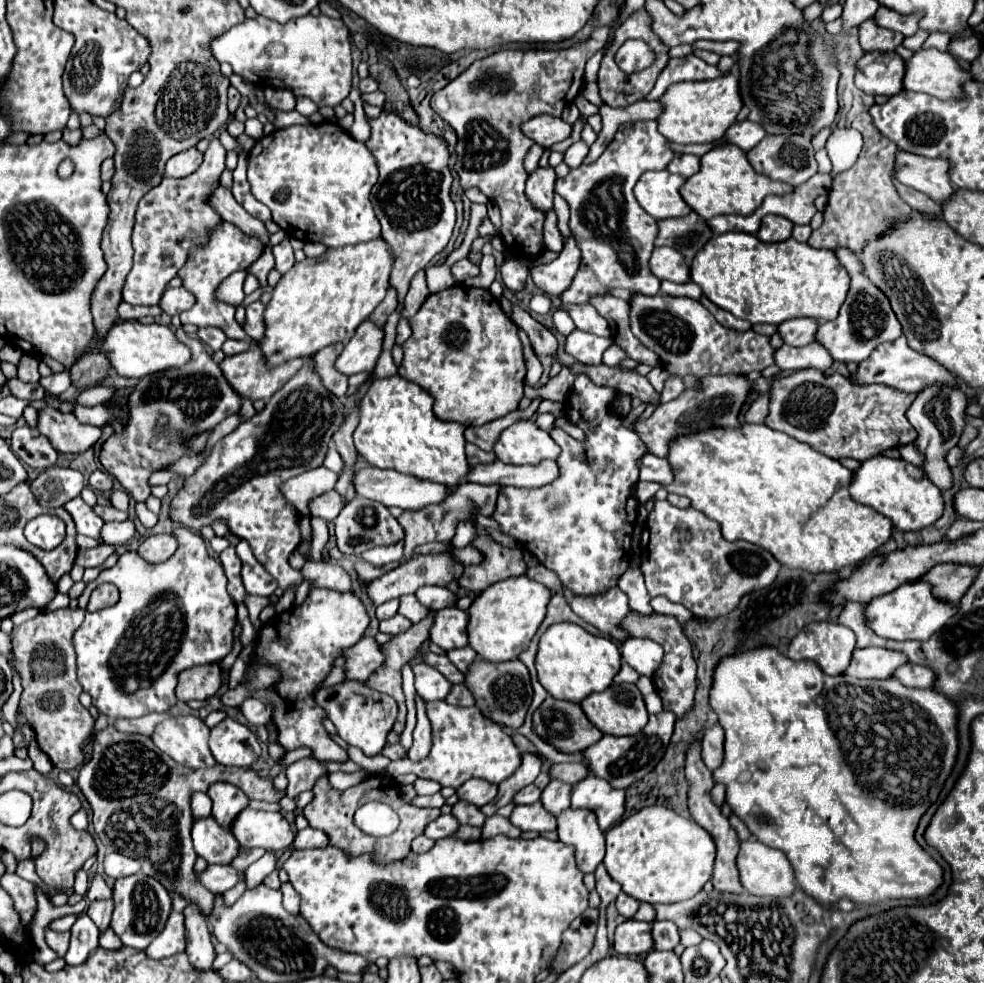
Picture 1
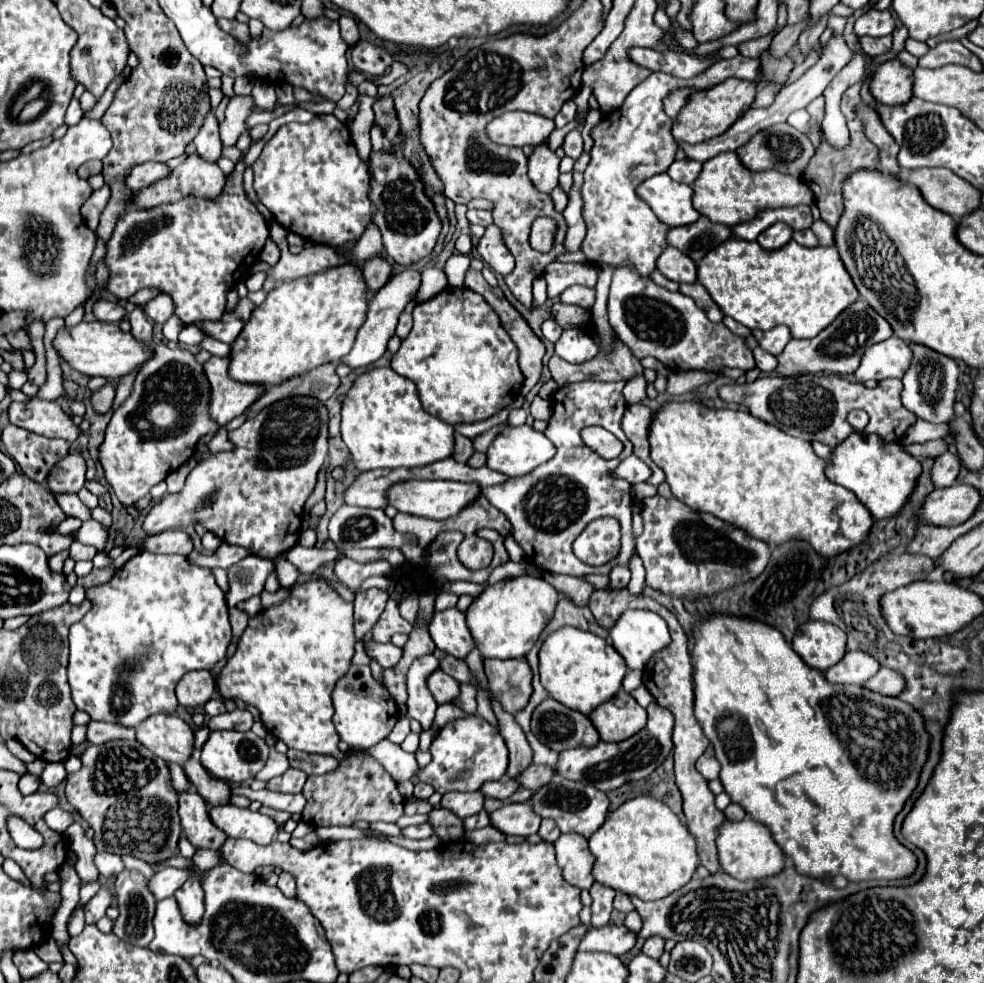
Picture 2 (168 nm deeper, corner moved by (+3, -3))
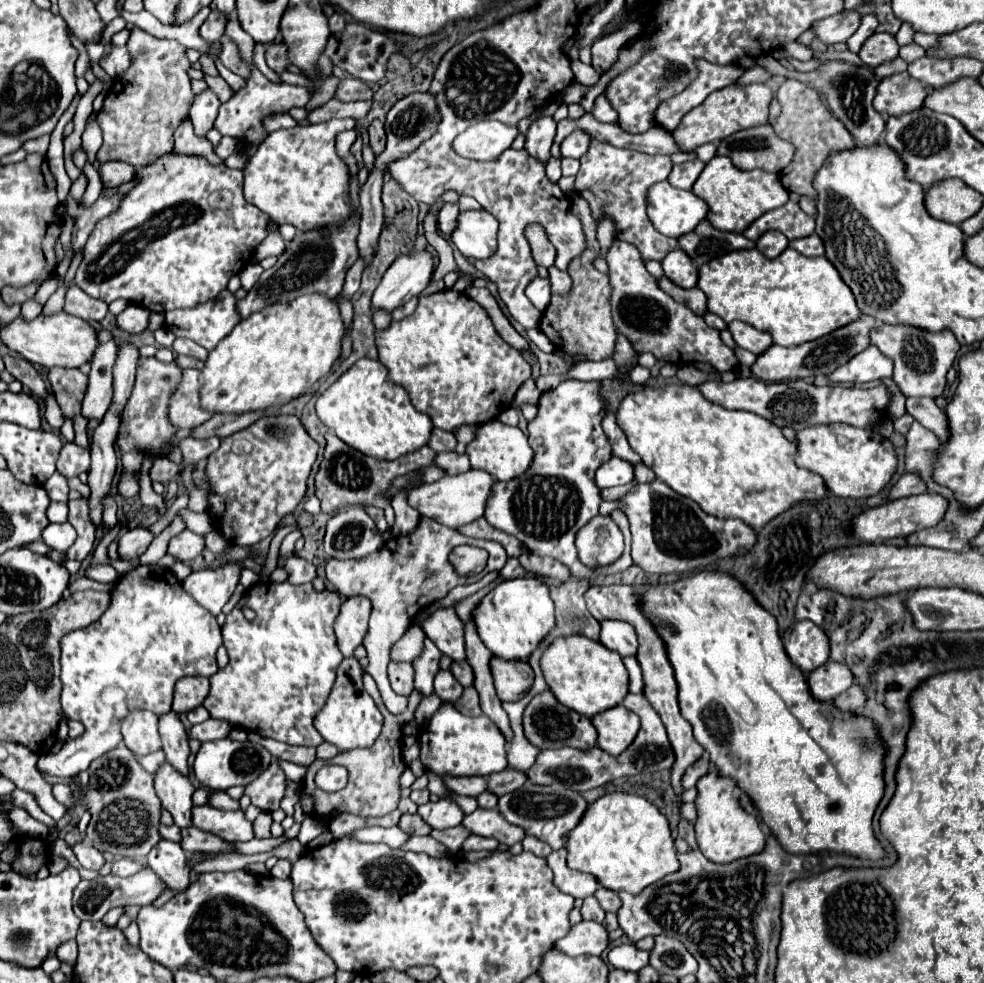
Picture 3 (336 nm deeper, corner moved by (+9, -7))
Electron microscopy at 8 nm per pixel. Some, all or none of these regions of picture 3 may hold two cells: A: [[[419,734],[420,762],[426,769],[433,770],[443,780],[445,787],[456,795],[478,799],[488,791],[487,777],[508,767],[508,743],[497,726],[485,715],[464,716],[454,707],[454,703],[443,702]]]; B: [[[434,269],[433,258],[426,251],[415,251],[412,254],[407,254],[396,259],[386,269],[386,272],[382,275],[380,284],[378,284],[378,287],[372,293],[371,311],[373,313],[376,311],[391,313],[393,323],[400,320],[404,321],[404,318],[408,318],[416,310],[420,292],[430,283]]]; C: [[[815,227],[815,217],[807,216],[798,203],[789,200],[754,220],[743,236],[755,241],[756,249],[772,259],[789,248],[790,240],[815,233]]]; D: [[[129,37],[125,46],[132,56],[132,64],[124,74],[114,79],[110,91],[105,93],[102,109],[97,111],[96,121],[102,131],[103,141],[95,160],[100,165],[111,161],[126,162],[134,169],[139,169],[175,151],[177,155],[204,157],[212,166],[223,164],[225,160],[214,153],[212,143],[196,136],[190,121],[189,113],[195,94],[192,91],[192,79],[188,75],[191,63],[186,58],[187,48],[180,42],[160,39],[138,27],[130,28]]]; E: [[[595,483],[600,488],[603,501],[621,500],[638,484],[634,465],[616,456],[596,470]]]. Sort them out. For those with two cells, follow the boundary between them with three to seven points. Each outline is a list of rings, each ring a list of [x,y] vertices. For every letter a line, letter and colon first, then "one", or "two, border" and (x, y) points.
A: two, border (440, 777), (448, 775), (482, 775), (486, 777)
B: two, border (418, 296), (414, 295), (406, 303), (390, 312)
C: two, border (754, 240), (768, 229), (777, 229), (788, 241)
D: two, border (188, 117), (173, 132), (173, 150)
E: two, border (634, 480), (617, 485), (600, 489)

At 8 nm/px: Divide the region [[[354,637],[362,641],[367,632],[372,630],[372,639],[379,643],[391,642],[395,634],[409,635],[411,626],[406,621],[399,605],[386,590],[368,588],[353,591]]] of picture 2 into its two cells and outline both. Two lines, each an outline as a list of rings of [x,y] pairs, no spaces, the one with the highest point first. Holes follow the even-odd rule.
[[[374,587],[353,593],[354,637],[356,641],[362,641],[363,636],[370,632],[380,619],[391,595],[384,589]]]
[[[389,598],[380,619],[371,630],[373,640],[379,643],[387,643],[391,642],[390,638],[395,634],[409,635],[411,626],[401,615],[398,603]]]

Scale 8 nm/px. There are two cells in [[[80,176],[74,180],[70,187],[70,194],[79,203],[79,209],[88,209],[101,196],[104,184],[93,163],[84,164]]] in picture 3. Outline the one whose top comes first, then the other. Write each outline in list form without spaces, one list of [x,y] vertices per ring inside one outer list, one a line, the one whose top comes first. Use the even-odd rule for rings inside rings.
[[[90,161],[84,164],[84,168],[82,168],[81,172],[86,174],[88,178],[88,186],[81,199],[83,208],[88,209],[96,202],[99,196],[101,196],[104,184],[102,184],[99,170],[97,170]]]
[[[81,173],[76,180],[72,183],[70,187],[70,194],[79,203],[79,209],[83,209],[83,204],[81,203],[82,195],[86,192],[88,186],[88,178],[86,174]]]

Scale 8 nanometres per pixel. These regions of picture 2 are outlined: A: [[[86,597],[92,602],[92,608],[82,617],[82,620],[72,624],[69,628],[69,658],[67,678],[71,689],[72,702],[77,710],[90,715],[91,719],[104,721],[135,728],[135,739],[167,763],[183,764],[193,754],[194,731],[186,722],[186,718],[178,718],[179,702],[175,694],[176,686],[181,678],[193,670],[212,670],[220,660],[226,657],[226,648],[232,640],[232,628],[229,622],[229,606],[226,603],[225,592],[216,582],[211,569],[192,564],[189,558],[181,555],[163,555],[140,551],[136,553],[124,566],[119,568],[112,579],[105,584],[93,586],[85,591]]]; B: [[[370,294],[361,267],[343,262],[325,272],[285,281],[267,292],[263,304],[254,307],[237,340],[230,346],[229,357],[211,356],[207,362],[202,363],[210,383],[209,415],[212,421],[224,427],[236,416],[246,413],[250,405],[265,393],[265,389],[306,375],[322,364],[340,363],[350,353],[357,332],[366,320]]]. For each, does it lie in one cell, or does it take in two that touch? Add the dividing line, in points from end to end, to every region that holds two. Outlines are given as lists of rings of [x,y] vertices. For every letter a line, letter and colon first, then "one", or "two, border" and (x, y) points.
A: two, border (176, 713), (155, 713), (146, 717), (135, 728)
B: two, border (228, 358), (227, 374), (232, 379), (242, 383), (256, 384), (264, 389)

